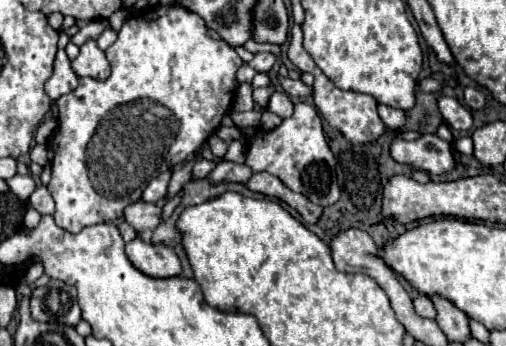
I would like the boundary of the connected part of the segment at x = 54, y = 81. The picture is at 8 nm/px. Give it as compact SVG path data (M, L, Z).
M58 50L56 62L54 62L54 74L46 80L44 90L52 100L58 100L62 94L72 92L78 86L78 76L74 74L70 60L64 50Z

